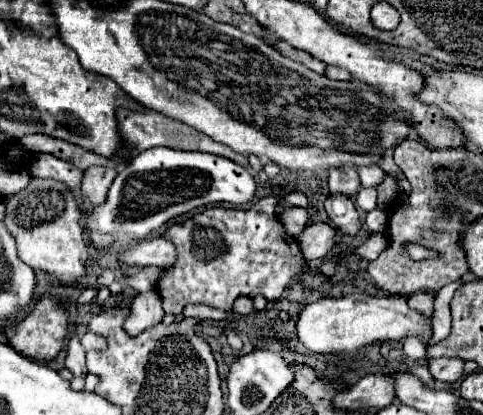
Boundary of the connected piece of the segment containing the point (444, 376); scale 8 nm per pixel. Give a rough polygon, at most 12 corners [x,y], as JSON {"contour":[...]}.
{"contour":[[427,358],[431,376],[439,382],[463,378],[463,362]]}

